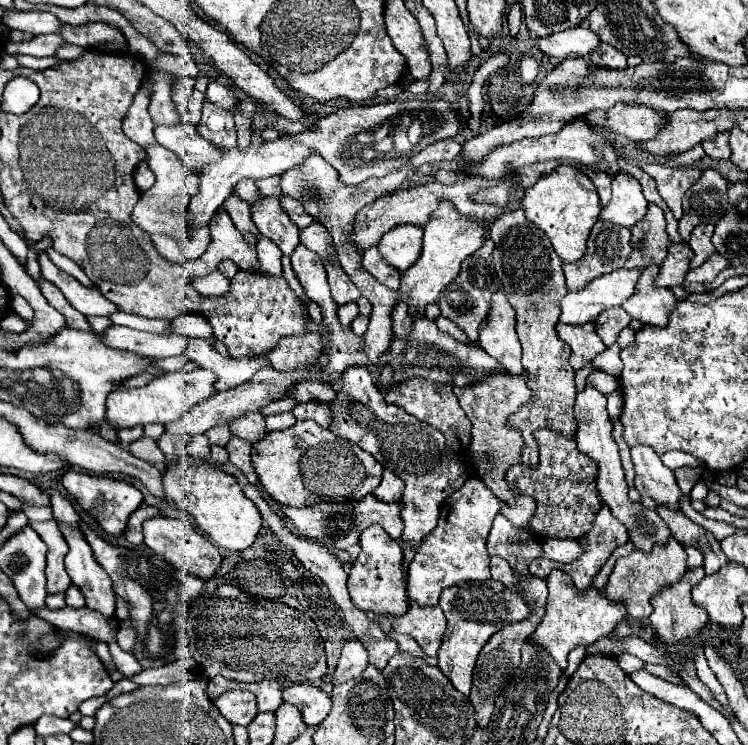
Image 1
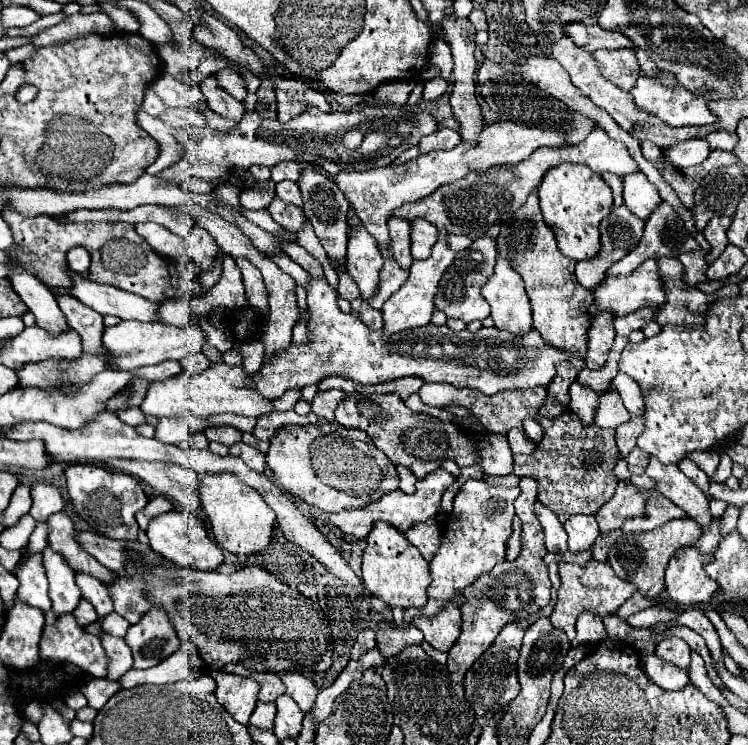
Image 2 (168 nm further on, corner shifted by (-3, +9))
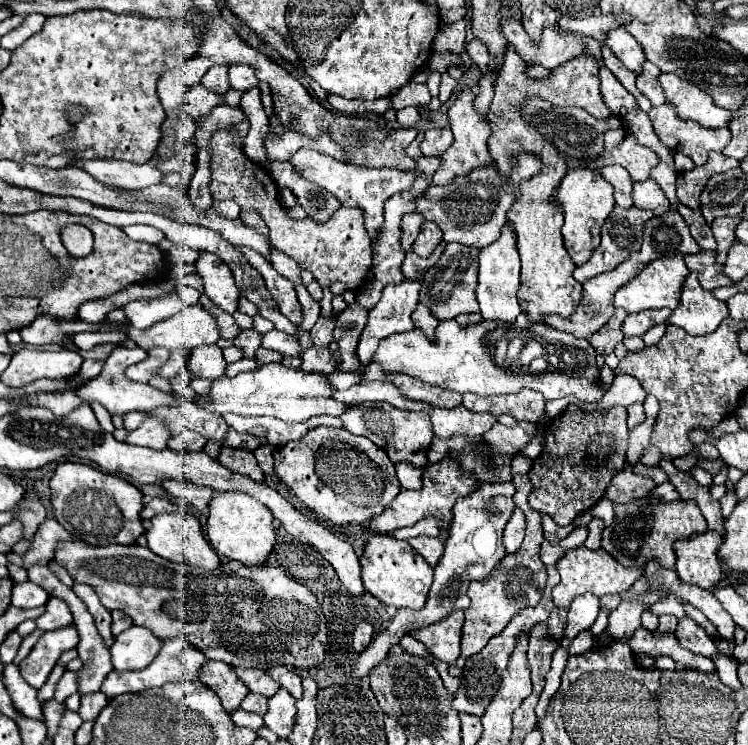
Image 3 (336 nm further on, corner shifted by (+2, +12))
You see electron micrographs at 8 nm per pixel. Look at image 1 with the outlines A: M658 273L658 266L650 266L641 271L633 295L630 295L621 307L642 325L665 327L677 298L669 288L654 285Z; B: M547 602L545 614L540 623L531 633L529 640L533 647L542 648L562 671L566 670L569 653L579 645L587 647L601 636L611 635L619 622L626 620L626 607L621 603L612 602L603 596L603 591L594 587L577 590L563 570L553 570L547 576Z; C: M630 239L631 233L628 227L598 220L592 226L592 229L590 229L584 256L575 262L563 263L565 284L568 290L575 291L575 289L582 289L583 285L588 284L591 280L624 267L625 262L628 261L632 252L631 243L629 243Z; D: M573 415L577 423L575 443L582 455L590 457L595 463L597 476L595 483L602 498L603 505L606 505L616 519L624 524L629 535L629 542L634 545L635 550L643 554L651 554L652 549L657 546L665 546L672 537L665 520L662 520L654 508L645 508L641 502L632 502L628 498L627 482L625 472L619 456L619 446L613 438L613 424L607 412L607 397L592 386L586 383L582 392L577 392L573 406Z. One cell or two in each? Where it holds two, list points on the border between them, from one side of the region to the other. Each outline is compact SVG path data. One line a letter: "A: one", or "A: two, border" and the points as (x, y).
A: one
B: one
C: one
D: one

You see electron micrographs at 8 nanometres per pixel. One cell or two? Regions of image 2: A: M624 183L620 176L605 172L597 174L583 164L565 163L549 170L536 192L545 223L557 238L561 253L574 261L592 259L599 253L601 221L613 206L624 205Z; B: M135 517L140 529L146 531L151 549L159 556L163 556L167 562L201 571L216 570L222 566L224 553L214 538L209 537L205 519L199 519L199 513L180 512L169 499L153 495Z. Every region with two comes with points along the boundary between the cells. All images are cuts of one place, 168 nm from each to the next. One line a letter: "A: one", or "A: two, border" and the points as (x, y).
A: two, border (601, 174), (600, 176), (611, 189), (614, 205)
B: two, border (176, 508), (155, 516), (147, 524), (146, 530)

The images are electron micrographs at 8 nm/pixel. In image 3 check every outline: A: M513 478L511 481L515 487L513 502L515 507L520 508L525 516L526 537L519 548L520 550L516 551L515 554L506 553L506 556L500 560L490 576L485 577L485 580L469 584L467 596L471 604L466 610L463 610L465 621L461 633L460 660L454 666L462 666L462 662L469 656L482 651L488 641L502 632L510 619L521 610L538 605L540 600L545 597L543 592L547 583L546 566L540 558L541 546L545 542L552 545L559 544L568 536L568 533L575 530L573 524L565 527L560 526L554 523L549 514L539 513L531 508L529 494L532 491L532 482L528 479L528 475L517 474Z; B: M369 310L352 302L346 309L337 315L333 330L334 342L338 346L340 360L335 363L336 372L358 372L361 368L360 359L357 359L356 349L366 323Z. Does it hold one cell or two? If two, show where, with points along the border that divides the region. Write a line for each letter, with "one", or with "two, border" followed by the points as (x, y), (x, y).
A: two, border (541, 513), (542, 536), (546, 541)
B: one

